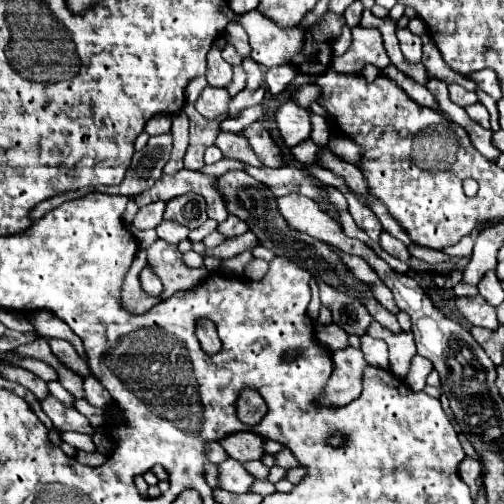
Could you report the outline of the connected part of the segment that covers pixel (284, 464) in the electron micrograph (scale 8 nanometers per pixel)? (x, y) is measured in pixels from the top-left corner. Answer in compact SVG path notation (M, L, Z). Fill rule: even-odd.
M282 449L282 451L276 455L276 465L288 471L288 469L292 469L292 467L298 467L300 463L296 463L296 457L290 453L290 449Z

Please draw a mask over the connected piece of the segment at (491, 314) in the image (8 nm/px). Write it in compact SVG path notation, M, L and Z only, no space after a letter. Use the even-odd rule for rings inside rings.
M480 295L456 297L456 307L470 325L478 325L486 329L496 329L500 325L496 319L496 309L490 307Z

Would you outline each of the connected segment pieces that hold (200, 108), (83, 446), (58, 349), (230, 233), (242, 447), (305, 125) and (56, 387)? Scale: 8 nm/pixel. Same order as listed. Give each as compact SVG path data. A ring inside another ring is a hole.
M208 85L198 101L195 103L196 110L208 119L216 119L221 115L229 115L229 103L231 100L226 88L217 88Z
M62 433L62 441L74 445L76 449L86 451L86 453L94 453L94 451L96 451L96 445L94 445L92 437L82 435L82 433Z
M48 339L48 343L50 343L50 347L52 347L52 353L54 353L64 365L68 365L72 371L76 371L76 373L80 373L80 375L86 375L86 373L88 373L86 361L80 359L80 355L74 351L74 347L72 347L70 343L66 343L66 341L62 341L62 339L56 339L56 341Z
M230 215L224 223L218 225L218 231L226 237L226 239L232 239L232 237L238 237L238 235L244 235L248 231L246 223L242 223L242 219Z
M242 431L242 433L234 433L234 435L220 439L220 445L224 447L224 451L232 459L238 459L240 463L260 459L264 453L262 443L264 439L260 435L254 435L252 431Z
M284 101L274 113L274 121L282 145L286 145L288 149L310 137L310 113L294 101Z
M51 381L48 383L48 386L53 396L58 398L66 406L73 408L73 396L62 387L59 381Z

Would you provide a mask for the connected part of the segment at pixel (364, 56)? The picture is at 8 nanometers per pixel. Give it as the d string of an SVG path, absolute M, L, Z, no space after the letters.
M352 27L352 45L350 49L332 59L332 69L338 73L356 73L362 71L366 63L376 65L378 69L384 69L390 65L390 59L386 55L386 49L382 45L382 35L378 29L370 27Z

